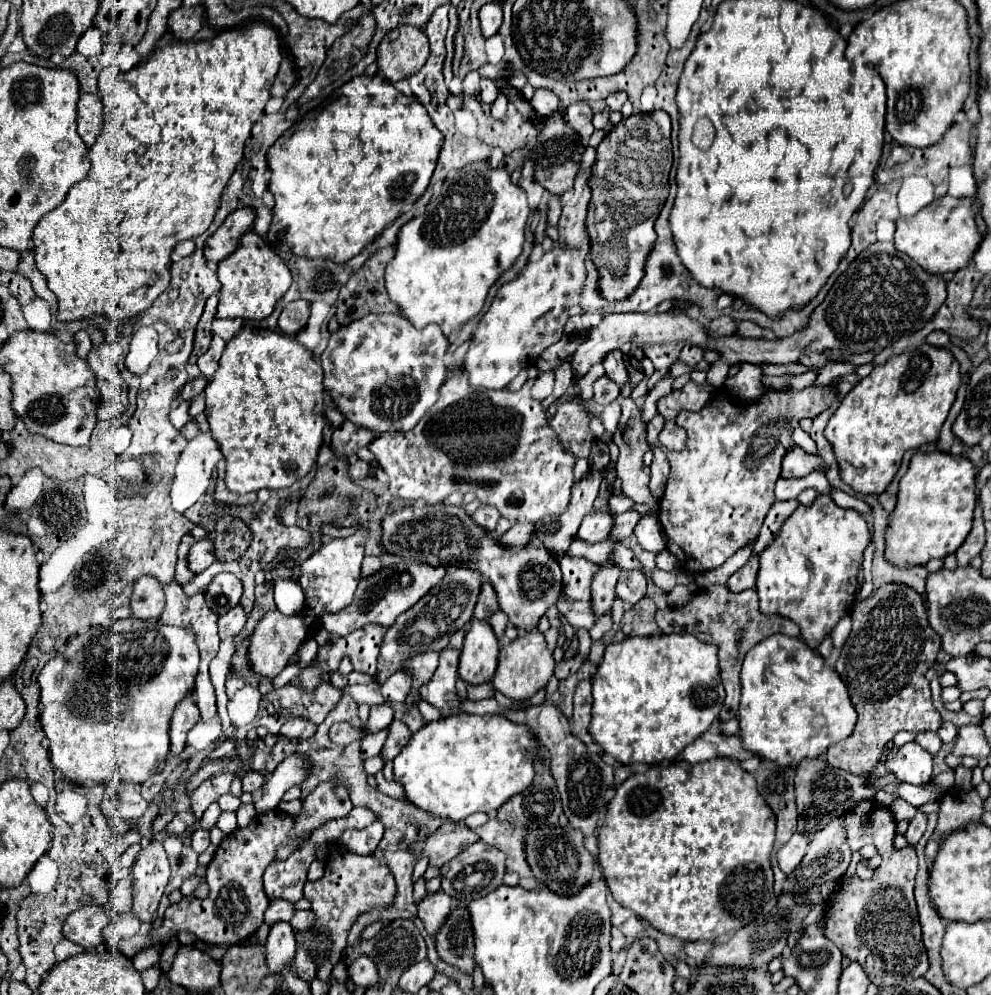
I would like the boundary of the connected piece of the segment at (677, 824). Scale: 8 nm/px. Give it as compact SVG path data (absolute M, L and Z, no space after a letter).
M713 757L713 759L697 763L697 765L689 765L687 761L675 761L661 769L653 767L645 773L631 775L627 781L623 781L617 787L615 797L611 799L611 803L607 807L607 815L597 831L599 831L597 865L601 867L601 871L605 875L605 881L609 885L613 899L619 905L631 909L639 919L645 919L649 925L653 925L657 931L661 931L665 935L679 937L685 941L697 941L697 939L715 941L719 935L737 931L739 927L745 927L747 923L751 923L763 911L763 907L767 905L767 901L773 895L773 871L771 871L769 855L771 855L773 841L775 841L775 815L773 815L771 807L759 795L755 777L751 773L743 771L739 767L739 763L735 763L727 757Z

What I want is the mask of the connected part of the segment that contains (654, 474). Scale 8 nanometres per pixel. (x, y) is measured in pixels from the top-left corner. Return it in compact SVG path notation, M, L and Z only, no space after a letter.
M649 445L649 449L653 451L653 463L651 463L651 483L649 489L653 493L653 497L659 501L663 495L663 485L669 479L669 463L665 457L665 451L661 447Z

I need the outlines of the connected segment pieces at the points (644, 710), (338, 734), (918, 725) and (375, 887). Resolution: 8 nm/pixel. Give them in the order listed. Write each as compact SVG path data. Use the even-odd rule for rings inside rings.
M693 635L629 637L619 643L609 643L597 667L589 733L605 753L623 765L669 761L709 729L711 721L719 717L723 699L725 691L719 683L719 661L713 645L701 643Z
M335 723L331 727L331 741L339 743L339 745L347 745L353 741L361 741L365 737L365 729L363 727L353 727L349 723Z
M897 583L883 585L869 599L861 601L853 609L851 619L853 619L853 631L841 649L841 655L835 663L835 671L845 683L851 703L859 717L855 731L845 741L839 741L837 747L829 747L827 763L831 767L849 771L851 775L861 775L861 773L871 773L875 769L875 765L883 755L883 749L887 747L889 741L893 741L895 733L937 731L941 727L941 715L931 703L931 689L929 681L925 679L927 669L933 665L941 649L941 637L927 623L927 607L921 595L907 585L897 585Z
M333 841L323 877L313 883L307 881L303 887L303 895L311 901L315 923L305 931L295 931L295 937L299 945L309 947L313 961L319 969L325 957L331 961L331 965L337 965L337 959L347 945L349 929L353 927L357 917L379 907L391 907L391 901L397 895L397 887L391 869L383 861L377 861L373 855L355 855L351 851L345 851L345 847L337 841ZM325 939L331 939L331 943L327 945Z

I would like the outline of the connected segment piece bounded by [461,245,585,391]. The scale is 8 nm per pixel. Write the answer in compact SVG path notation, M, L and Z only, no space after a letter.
M555 245L537 263L527 263L521 275L505 283L493 299L489 311L479 321L469 351L461 363L473 387L505 389L521 369L535 363L535 359L563 335L569 319L569 309L579 303L579 293L585 281L585 263L579 251L561 249Z

